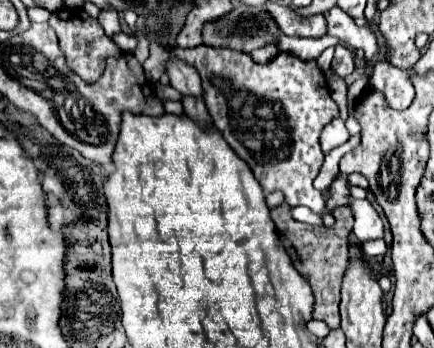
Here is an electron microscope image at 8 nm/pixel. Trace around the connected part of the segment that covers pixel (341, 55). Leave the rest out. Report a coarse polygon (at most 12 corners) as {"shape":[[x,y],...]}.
{"shape":[[343,45],[335,47],[331,61],[339,77],[353,73],[353,53]]}

